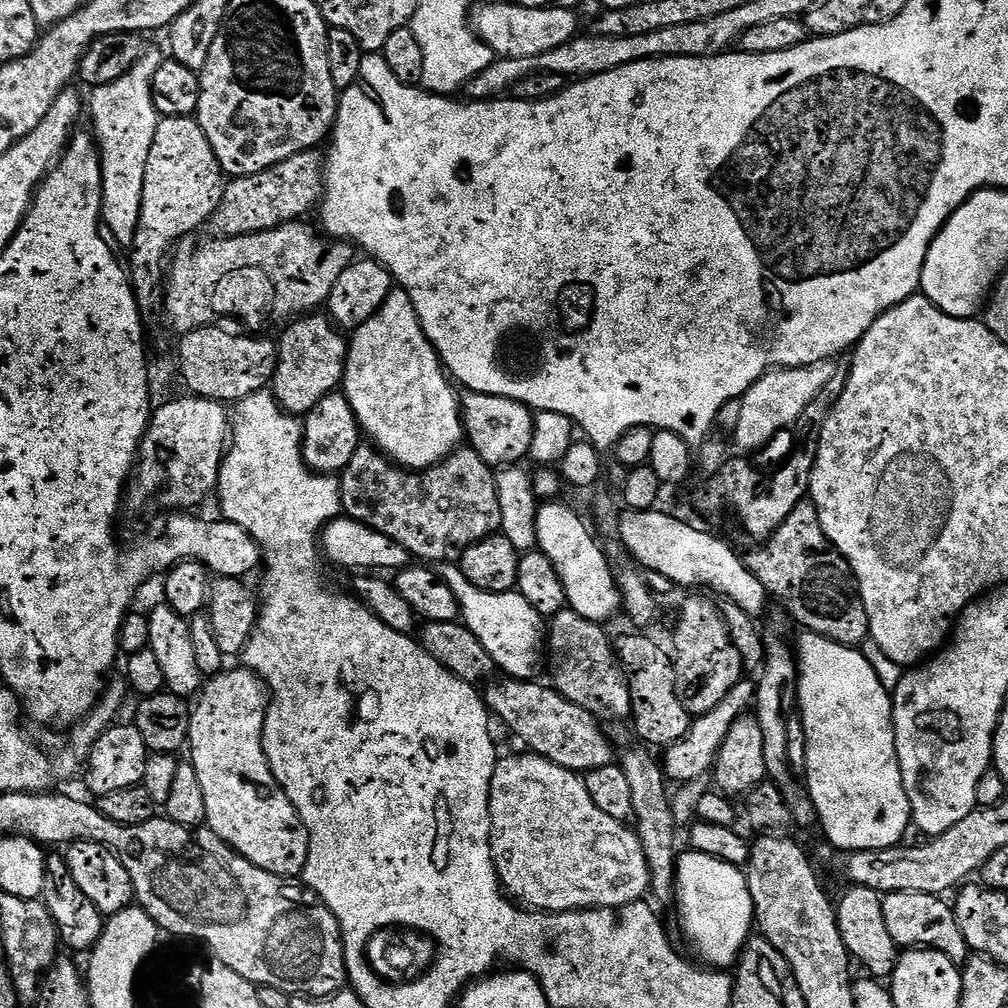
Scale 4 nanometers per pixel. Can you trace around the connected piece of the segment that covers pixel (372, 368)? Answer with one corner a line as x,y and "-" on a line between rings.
393,290
370,319
351,333
348,361
344,367
342,391
360,423
361,433
368,436
389,460
409,470
433,468
435,464
452,455
465,439
462,404
445,367
440,362
436,348
426,338
420,325
414,302
408,293

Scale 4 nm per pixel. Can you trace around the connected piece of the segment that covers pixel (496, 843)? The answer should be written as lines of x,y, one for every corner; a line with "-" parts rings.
531,750
525,753
525,756
497,759
494,778
490,782
488,809
492,819
492,861
496,864
496,872
500,875
503,891
513,901
538,912
577,912
580,908
617,908
635,900
645,899
649,895
652,879
639,835
625,821
610,818
610,814
598,810
598,806
594,806
594,798
590,798
590,790
586,790
583,779
577,773
566,770

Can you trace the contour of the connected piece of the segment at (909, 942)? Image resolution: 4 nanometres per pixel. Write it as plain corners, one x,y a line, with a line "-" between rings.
889,892
883,897
886,914
886,930
890,930
890,938
901,949
933,948
935,952
946,954
958,966
969,959
970,949
966,938
962,938
962,930
958,930
956,914
951,903
940,896
931,896
921,892

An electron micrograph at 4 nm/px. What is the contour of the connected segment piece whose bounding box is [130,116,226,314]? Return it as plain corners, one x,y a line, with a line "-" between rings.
163,117
147,144
142,214
138,218
138,231
130,246
130,283
136,294
136,305
144,314
161,307
166,261
172,243
198,231
207,220
209,223
215,217
216,205
222,202
226,187
226,175
215,157
214,146
210,146
210,138
206,138
202,126
193,117

